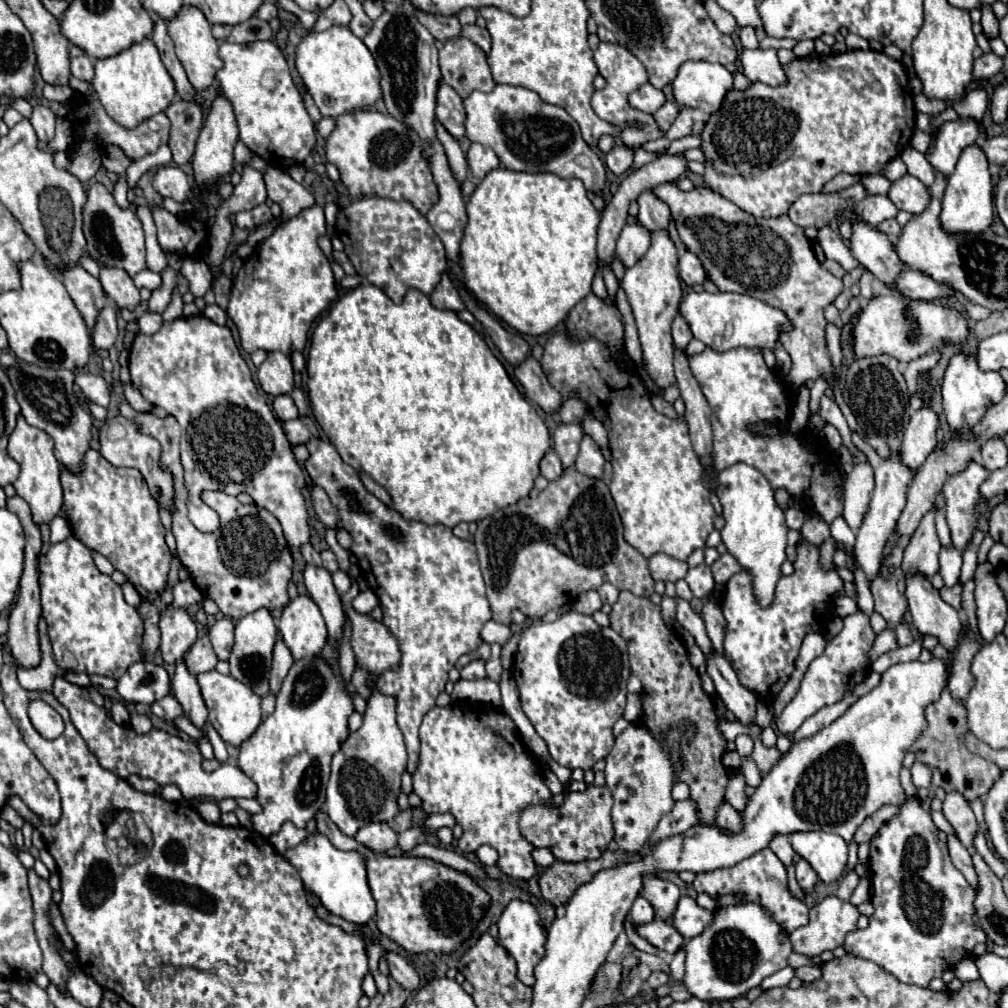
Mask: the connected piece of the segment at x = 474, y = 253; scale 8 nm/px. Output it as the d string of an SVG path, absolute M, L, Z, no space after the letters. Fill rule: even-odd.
M496 168L476 186L474 194L466 202L466 212L468 212L468 224L464 228L464 236L462 236L462 242L460 242L460 266L462 266L462 274L464 274L464 286L488 312L492 312L498 320L502 320L504 324L508 324L516 332L528 334L528 336L540 336L540 334L546 334L546 332L554 330L560 322L566 320L570 308L578 300L582 300L584 296L590 294L592 278L594 278L596 268L598 268L596 230L598 230L598 224L600 224L600 214L592 206L588 194L586 194L586 188L578 178L560 178L560 176L550 174L550 172L528 174L528 172L514 172L514 170L508 170L508 168Z

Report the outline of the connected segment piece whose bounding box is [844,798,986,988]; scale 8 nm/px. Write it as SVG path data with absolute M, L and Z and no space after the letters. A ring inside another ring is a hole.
M904 798L900 812L892 816L870 840L870 870L872 870L872 904L874 914L864 930L854 930L846 936L846 952L870 960L896 976L900 982L928 986L932 978L940 978L942 970L952 968L964 956L972 954L978 942L986 942L986 934L974 924L972 900L976 890L966 882L962 872L950 862L946 846L938 840L938 828L932 824L928 812L922 810L920 800Z

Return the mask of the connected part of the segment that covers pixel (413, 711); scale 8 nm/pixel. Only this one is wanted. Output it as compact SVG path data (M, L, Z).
M324 436L310 438L306 442L306 448L310 452L310 458L304 462L304 468L310 474L312 482L324 488L332 506L338 510L338 516L340 516L338 528L350 532L354 540L354 544L350 546L350 552L358 558L360 576L380 598L380 608L384 612L382 622L400 640L402 662L396 670L384 672L380 676L378 688L384 694L396 696L398 700L396 722L404 734L404 742L408 750L408 772L412 774L418 764L418 752L420 752L418 728L422 724L422 718L426 716L428 710L436 706L436 698L444 690L448 682L448 672L456 664L456 660L480 648L482 644L480 630L488 620L492 620L490 604L484 592L482 572L478 566L476 546L470 540L462 540L454 536L454 532L448 526L442 526L442 524L428 526L422 522L404 520L394 508L388 508L364 488L364 484L358 478L358 472L352 466L344 464L344 460L340 460L340 454L336 452L336 448L332 448L332 444Z

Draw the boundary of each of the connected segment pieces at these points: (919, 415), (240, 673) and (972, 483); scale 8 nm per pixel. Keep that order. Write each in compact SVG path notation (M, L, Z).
M922 408L912 414L900 446L900 458L910 470L918 470L934 450L938 426L938 414L930 408Z
M260 608L256 612L240 618L236 624L236 632L234 632L236 642L234 642L230 660L228 660L230 662L230 674L238 682L250 686L254 690L254 694L258 694L260 698L270 692L268 672L270 672L270 664L272 664L272 648L276 642L276 634L278 634L278 630L276 630L274 620L266 608Z
M972 462L968 464L968 468L956 476L952 476L946 484L944 484L944 498L946 498L946 522L950 526L950 532L952 532L952 544L958 552L964 552L966 546L970 544L972 540L972 534L978 526L978 520L982 518L982 514L988 512L988 502L984 500L982 492L980 492L980 486L984 480L988 480L990 472L978 464L978 462Z

